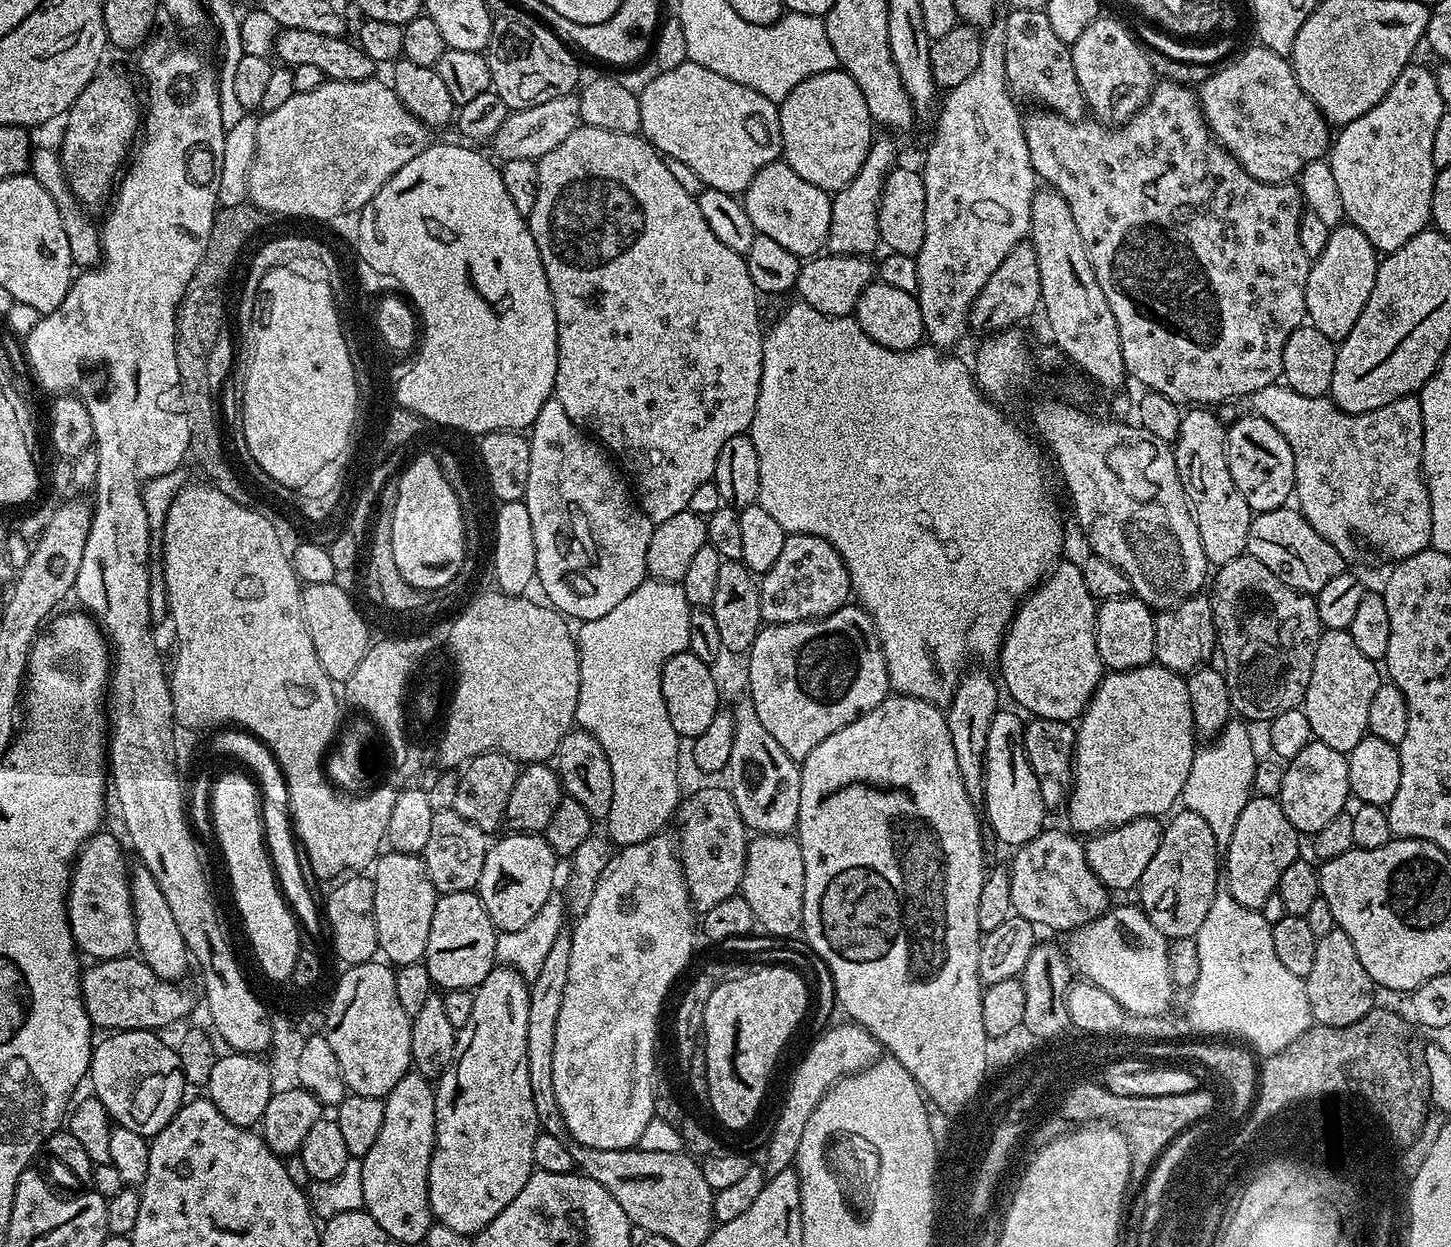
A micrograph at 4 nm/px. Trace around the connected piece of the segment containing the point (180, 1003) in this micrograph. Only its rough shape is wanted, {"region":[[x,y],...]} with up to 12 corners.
{"region":[[135,955],[85,967],[93,1029],[161,1030],[196,1000]]}

